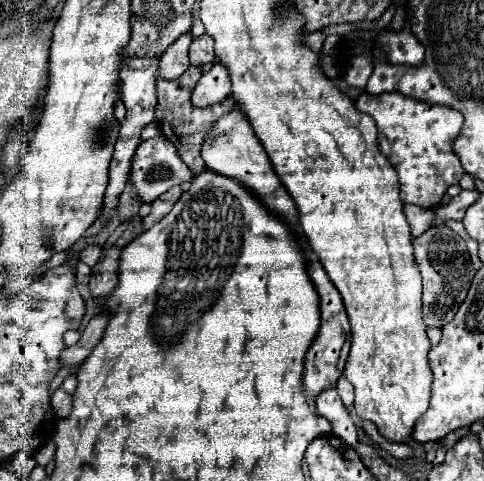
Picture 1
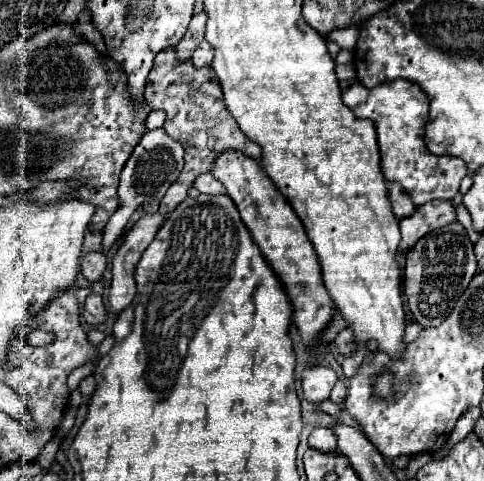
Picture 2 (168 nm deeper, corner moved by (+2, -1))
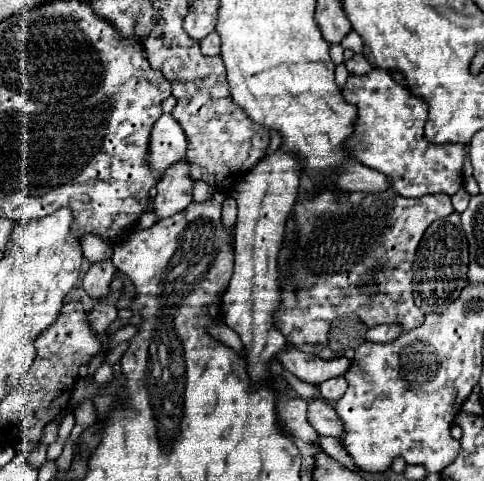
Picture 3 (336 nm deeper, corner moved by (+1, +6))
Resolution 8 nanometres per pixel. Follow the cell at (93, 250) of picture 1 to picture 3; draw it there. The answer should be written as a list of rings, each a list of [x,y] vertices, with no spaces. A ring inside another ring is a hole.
[[[101,260],[91,264],[91,268],[87,270],[85,278],[83,278],[83,288],[89,296],[93,298],[103,298],[109,292],[109,282],[113,280],[117,268],[113,266],[111,260]]]

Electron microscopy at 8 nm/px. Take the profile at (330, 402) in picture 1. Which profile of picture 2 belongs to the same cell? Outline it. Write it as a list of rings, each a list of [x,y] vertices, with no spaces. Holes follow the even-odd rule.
[[[312,365],[308,369],[302,371],[302,391],[304,391],[304,399],[310,403],[320,403],[324,399],[328,399],[334,383],[338,381],[338,375],[334,369],[330,367],[322,367],[322,365]]]

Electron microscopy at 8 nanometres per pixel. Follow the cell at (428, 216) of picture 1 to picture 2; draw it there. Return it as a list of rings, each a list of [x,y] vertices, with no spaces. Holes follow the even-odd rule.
[[[386,183],[386,191],[388,191],[388,199],[392,205],[392,213],[400,219],[400,217],[408,217],[412,215],[412,211],[416,209],[412,199],[406,195],[404,187],[398,183]]]

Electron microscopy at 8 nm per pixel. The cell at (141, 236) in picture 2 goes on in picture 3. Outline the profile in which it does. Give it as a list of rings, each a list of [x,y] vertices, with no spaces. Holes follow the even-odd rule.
[[[181,160],[173,168],[165,172],[165,176],[157,182],[157,196],[153,198],[153,214],[157,220],[163,220],[165,216],[173,216],[179,210],[187,208],[191,204],[191,188],[193,182],[189,178],[189,166]]]

